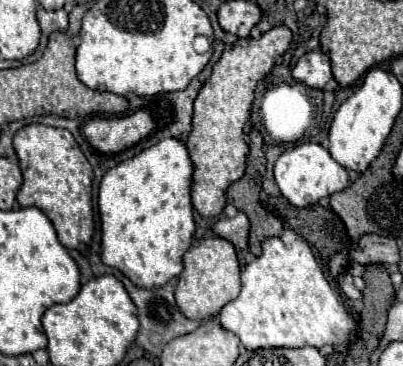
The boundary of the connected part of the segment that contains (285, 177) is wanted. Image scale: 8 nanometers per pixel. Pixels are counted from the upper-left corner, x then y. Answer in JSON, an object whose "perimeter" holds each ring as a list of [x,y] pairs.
{"perimeter":[[[301,143],[295,145],[279,155],[273,167],[275,183],[281,191],[281,195],[295,207],[307,207],[317,203],[319,199],[343,191],[349,185],[349,175],[345,167],[341,167],[327,149],[323,149],[319,143]]]}

